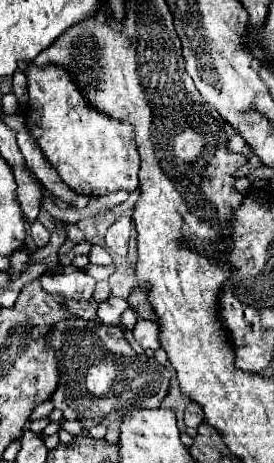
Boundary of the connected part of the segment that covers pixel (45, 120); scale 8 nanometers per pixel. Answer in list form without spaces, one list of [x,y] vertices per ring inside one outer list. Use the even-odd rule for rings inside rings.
[[[28,63],[28,107],[24,111],[26,129],[36,139],[44,159],[56,169],[60,179],[78,195],[100,197],[114,191],[132,193],[138,187],[140,159],[134,143],[134,129],[100,113],[82,93],[68,67],[38,67]]]

